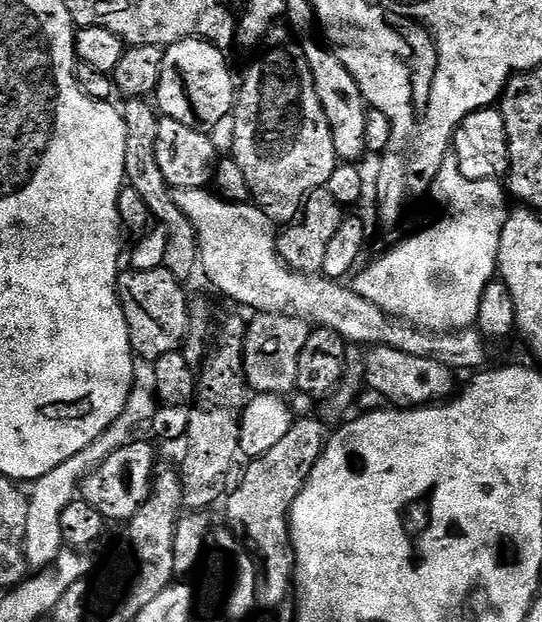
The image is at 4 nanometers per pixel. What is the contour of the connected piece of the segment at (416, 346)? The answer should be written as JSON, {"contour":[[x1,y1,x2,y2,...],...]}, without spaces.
{"contour":[[211,189,178,190,175,191,176,203,182,212,186,212,188,219,194,224,198,244,200,245,200,266,202,274,209,278,226,297,240,306,249,306,252,312,262,314,289,314,292,318,303,318,313,327,325,326,344,337,345,342,355,344,361,342,364,348,385,346,394,348,398,352,410,352,410,356,423,358,438,358,442,364,455,368,457,371,468,370,476,372,485,365,488,358,489,339,481,334,479,329,466,330,423,330,413,322,406,322,402,318,393,318,385,314,378,304,370,304,366,296,362,296,359,289,344,286,343,281,323,276,309,276,291,270,280,256,276,247,278,237,277,227,272,219,264,215,264,211,255,204,243,202,228,202]]}

